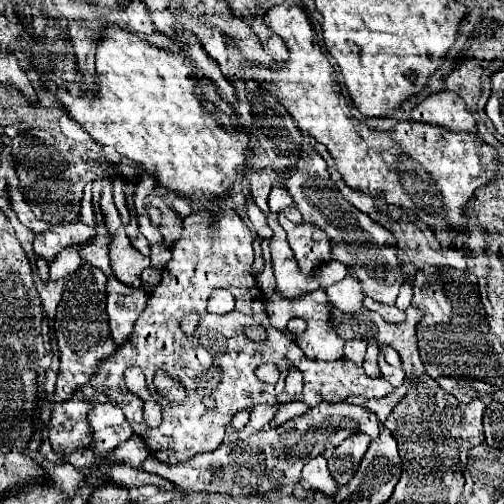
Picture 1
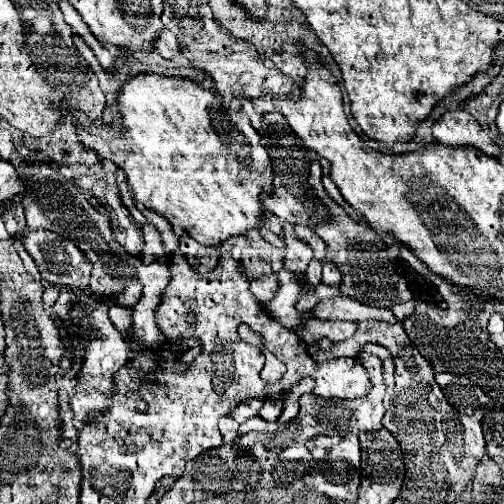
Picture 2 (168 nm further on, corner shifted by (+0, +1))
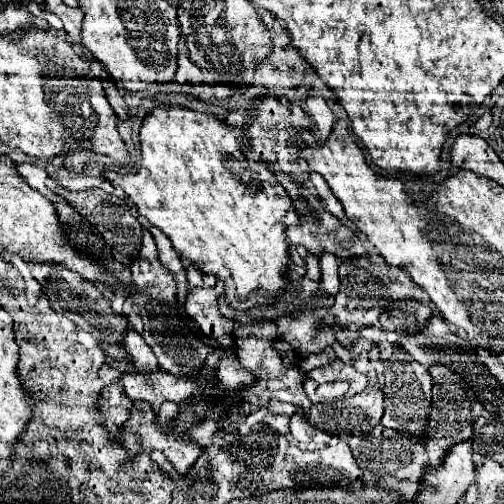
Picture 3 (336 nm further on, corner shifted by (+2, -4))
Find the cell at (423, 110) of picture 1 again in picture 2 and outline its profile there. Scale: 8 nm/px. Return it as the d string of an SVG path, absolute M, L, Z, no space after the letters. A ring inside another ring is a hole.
M463 109L445 113L439 123L433 125L433 137L441 145L449 147L475 147L477 151L489 155L489 157L499 157L501 149L499 145L483 131L483 127Z

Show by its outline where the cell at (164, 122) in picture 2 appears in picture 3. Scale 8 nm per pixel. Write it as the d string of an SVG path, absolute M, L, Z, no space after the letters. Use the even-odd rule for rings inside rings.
M155 102L151 114L143 118L139 138L141 168L131 174L103 170L103 176L123 188L137 206L139 214L157 226L173 242L177 252L191 262L199 262L203 272L225 280L225 296L233 308L247 310L259 304L271 304L271 294L285 286L289 272L285 226L297 224L299 220L291 198L277 182L275 174L269 172L269 166L261 160L247 160L221 152L221 120L213 114L195 112L167 102Z

